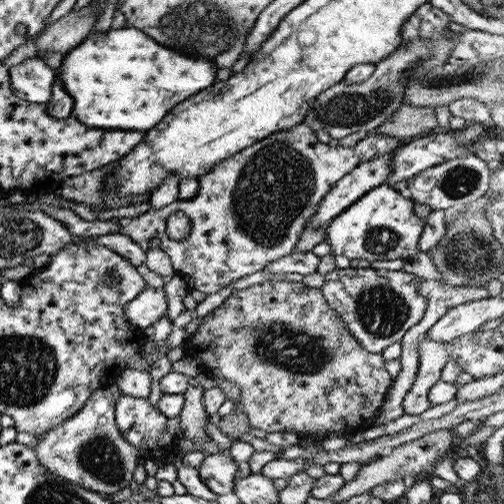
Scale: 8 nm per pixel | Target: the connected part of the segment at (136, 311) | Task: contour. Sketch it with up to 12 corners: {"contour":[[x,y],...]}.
{"contour":[[147,286],[125,306],[143,333],[167,314],[165,289]]}

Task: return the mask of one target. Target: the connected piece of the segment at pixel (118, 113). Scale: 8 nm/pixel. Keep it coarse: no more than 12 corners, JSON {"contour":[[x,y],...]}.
{"contour":[[140,30],[90,33],[56,71],[90,128],[146,132],[212,86]]}

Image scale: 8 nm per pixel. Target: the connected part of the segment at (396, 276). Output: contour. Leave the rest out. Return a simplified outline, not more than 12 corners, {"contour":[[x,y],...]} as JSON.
{"contour":[[334,269],[323,295],[368,352],[427,309],[414,274]]}

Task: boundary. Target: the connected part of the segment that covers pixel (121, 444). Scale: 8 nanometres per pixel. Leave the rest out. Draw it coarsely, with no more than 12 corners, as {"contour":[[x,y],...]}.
{"contour":[[116,382],[33,447],[40,464],[105,495],[141,454],[122,436]]}

